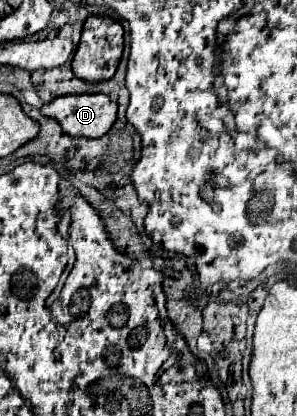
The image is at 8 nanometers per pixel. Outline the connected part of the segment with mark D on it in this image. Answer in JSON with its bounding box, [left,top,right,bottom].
[40,94,116,138]

